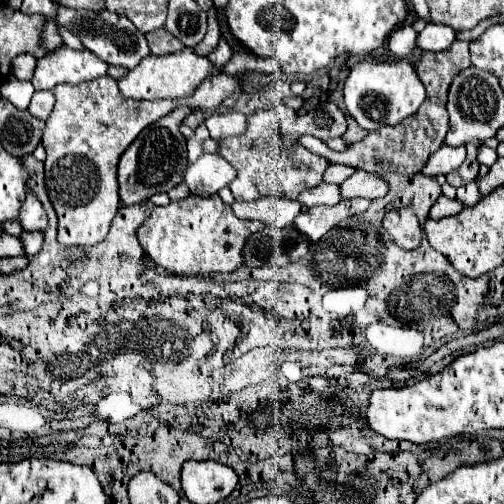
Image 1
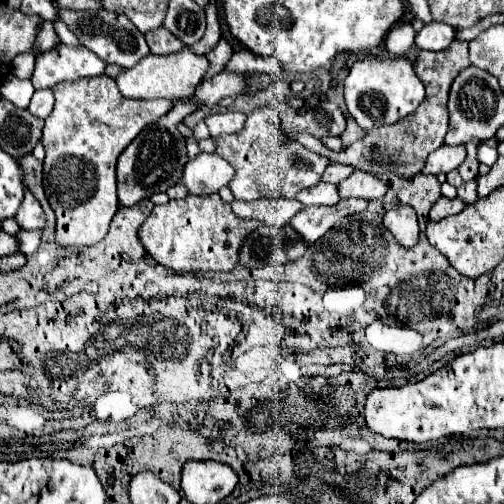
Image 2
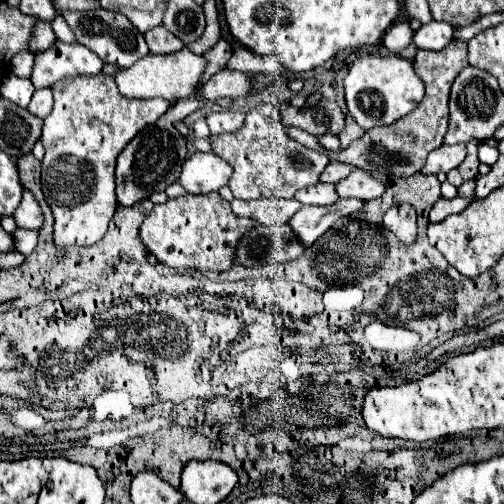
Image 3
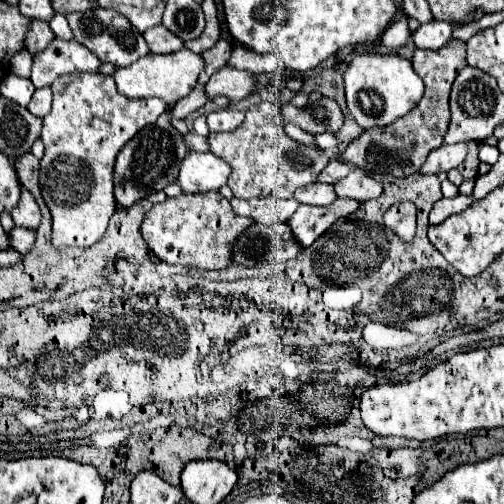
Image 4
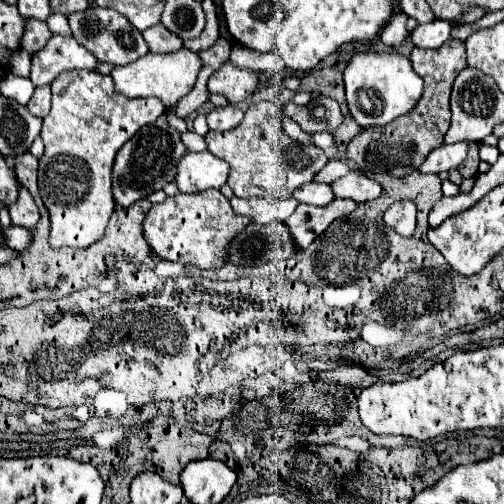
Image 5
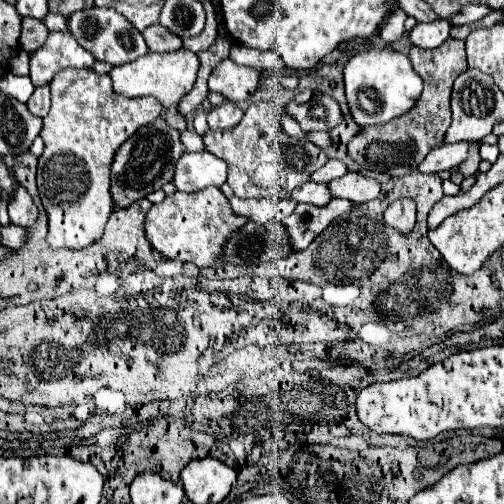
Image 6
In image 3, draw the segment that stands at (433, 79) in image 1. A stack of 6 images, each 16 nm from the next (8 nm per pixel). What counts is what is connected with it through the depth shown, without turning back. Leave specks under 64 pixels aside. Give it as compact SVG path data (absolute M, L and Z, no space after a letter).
M452 40L444 50L430 52L430 50L418 50L416 60L414 60L414 70L422 78L426 86L426 96L416 108L416 112L410 112L402 120L390 126L380 126L368 130L360 140L352 142L346 150L342 152L328 152L324 146L320 146L318 138L300 130L290 130L288 134L304 144L306 148L312 148L314 152L328 154L330 160L342 162L342 164L352 164L360 170L366 170L370 174L394 174L394 176L410 176L420 172L424 166L424 160L428 154L444 144L444 134L448 130L448 94L450 86L456 78L456 74L468 66L468 44L462 40Z

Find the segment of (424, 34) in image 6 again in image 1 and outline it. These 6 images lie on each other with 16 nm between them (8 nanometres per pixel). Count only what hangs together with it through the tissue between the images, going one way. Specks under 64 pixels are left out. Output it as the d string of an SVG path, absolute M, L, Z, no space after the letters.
M430 22L424 32L418 34L418 48L426 52L442 52L450 44L454 44L456 32L444 24L434 24Z

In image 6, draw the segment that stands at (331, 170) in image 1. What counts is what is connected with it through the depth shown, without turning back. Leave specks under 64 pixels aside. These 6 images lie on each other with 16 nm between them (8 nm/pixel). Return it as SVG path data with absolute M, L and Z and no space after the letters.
M328 160L328 164L324 164L324 168L320 168L320 172L316 172L316 176L312 176L312 182L332 182L336 178L342 178L348 172L348 166L342 160Z

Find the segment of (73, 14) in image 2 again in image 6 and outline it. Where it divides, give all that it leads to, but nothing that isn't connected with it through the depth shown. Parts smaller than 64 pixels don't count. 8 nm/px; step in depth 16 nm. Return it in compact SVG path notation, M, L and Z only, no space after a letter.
M94 6L90 10L80 10L80 12L74 12L68 16L68 26L70 26L74 38L88 52L92 52L92 56L96 56L96 60L108 62L112 66L122 66L122 64L134 62L136 58L140 58L148 52L142 34L116 10L98 8L98 6Z

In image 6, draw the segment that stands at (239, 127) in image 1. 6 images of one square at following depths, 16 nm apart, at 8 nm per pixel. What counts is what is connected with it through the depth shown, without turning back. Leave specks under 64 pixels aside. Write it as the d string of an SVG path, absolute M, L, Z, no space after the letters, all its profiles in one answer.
M226 100L226 104L216 106L208 112L208 126L212 130L230 130L236 124L240 124L242 118L244 118L244 112L240 108L236 108L234 102Z

